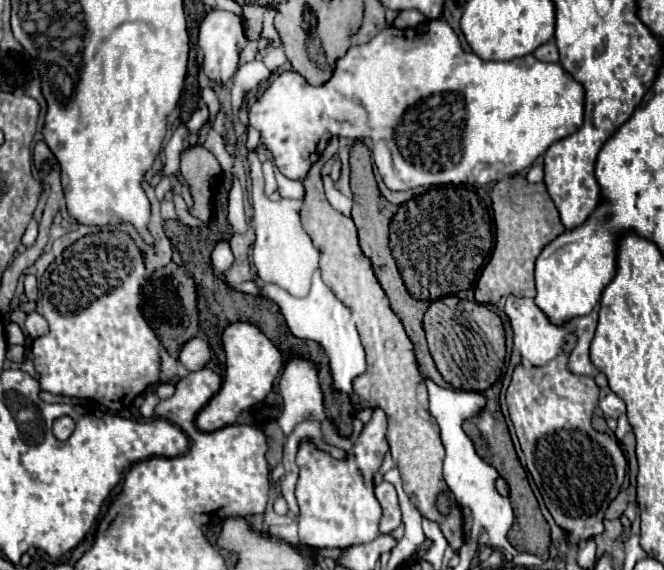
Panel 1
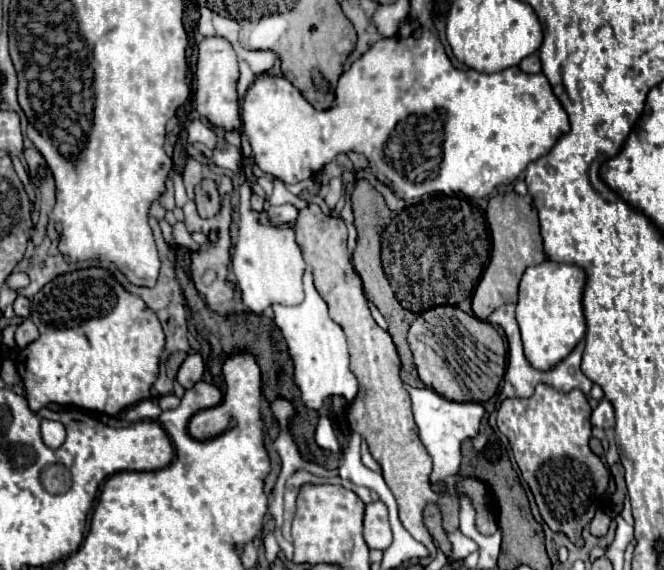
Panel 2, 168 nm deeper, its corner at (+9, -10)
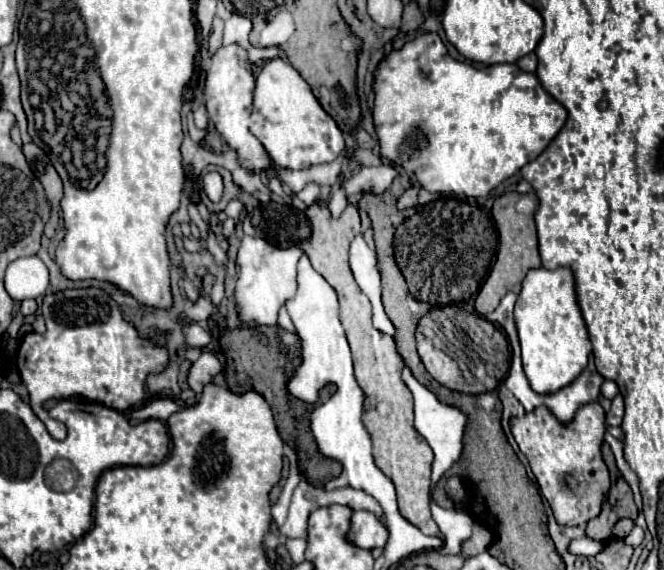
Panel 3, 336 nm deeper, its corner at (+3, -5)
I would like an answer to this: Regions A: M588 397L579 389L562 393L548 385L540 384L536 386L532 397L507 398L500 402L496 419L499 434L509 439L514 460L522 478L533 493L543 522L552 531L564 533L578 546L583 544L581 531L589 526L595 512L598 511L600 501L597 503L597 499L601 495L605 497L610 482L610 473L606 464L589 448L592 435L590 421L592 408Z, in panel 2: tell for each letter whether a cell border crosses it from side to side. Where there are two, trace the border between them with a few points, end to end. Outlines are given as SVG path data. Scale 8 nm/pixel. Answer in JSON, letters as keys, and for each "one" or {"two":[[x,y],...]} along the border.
{"A":"one"}

